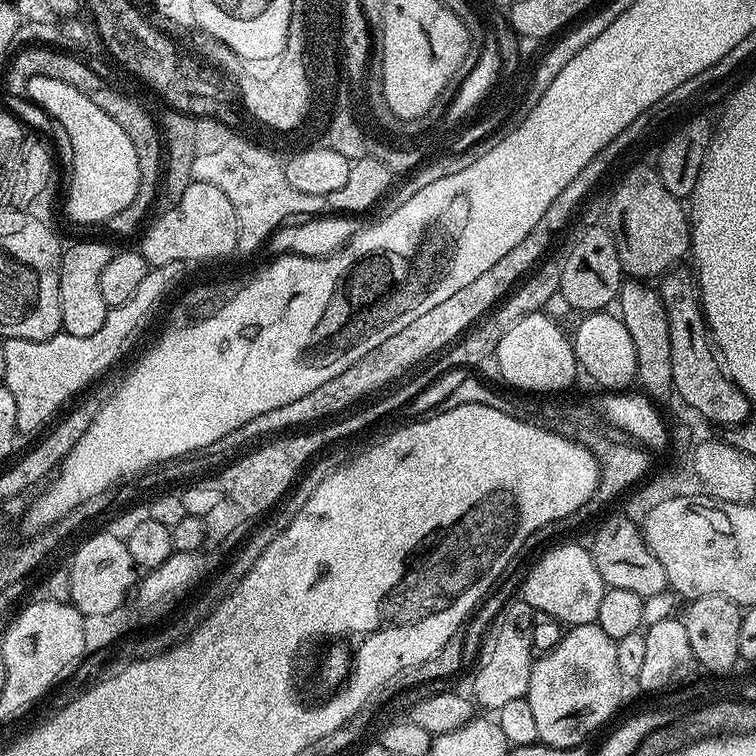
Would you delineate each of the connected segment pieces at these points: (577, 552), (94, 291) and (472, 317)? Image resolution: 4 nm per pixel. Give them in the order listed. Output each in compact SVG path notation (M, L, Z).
M560 544L552 548L532 569L524 580L522 598L537 613L559 622L564 626L591 624L598 614L598 605L606 590L598 566L592 560L592 553L580 544Z
M80 240L63 249L60 254L60 309L62 310L61 329L69 336L86 338L95 334L106 322L108 303L102 299L101 279L106 262L110 262L113 245L103 244L100 240Z
M509 259L499 260L497 264L490 266L490 270L486 270L486 274L482 274L482 278L462 286L462 290L457 290L451 298L446 298L446 302L434 306L436 312L426 310L428 316L424 315L424 320L414 318L416 324L410 322L410 326L406 326L406 330L398 330L398 334L394 334L396 340L386 338L386 342L382 342L382 346L378 346L374 350L370 350L370 354L358 358L358 362L354 362L354 366L342 370L342 374L330 378L330 382L322 382L322 386L318 386L318 390L310 390L310 394L298 398L298 402L278 406L278 410L270 410L266 414L262 414L254 422L254 428L260 432L278 432L274 434L280 434L284 432L283 428L288 428L291 424L306 424L302 426L308 426L312 424L311 420L324 422L337 414L347 413L353 407L351 404L355 400L360 400L363 396L378 391L379 388L387 389L389 385L404 376L403 372L411 373L416 368L415 364L423 365L429 358L444 352L457 337L468 332L481 318L488 316L517 287L521 276L516 268L511 266Z

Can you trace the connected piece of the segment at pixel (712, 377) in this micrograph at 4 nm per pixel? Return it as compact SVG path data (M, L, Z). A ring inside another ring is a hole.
M672 270L663 277L658 291L668 312L670 336L670 363L673 366L674 385L691 406L704 415L713 426L721 424L724 430L731 430L743 424L754 411L753 401L729 378L722 367L710 339L708 322L700 306L698 284L693 273Z

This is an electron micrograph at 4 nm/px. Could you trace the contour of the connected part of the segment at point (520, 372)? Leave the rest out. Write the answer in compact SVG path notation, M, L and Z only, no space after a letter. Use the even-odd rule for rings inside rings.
M543 311L532 312L510 326L501 335L496 350L499 379L521 388L516 390L524 394L566 391L575 382L576 372L578 376L578 365L569 333L564 333L559 326L561 325L555 319Z

